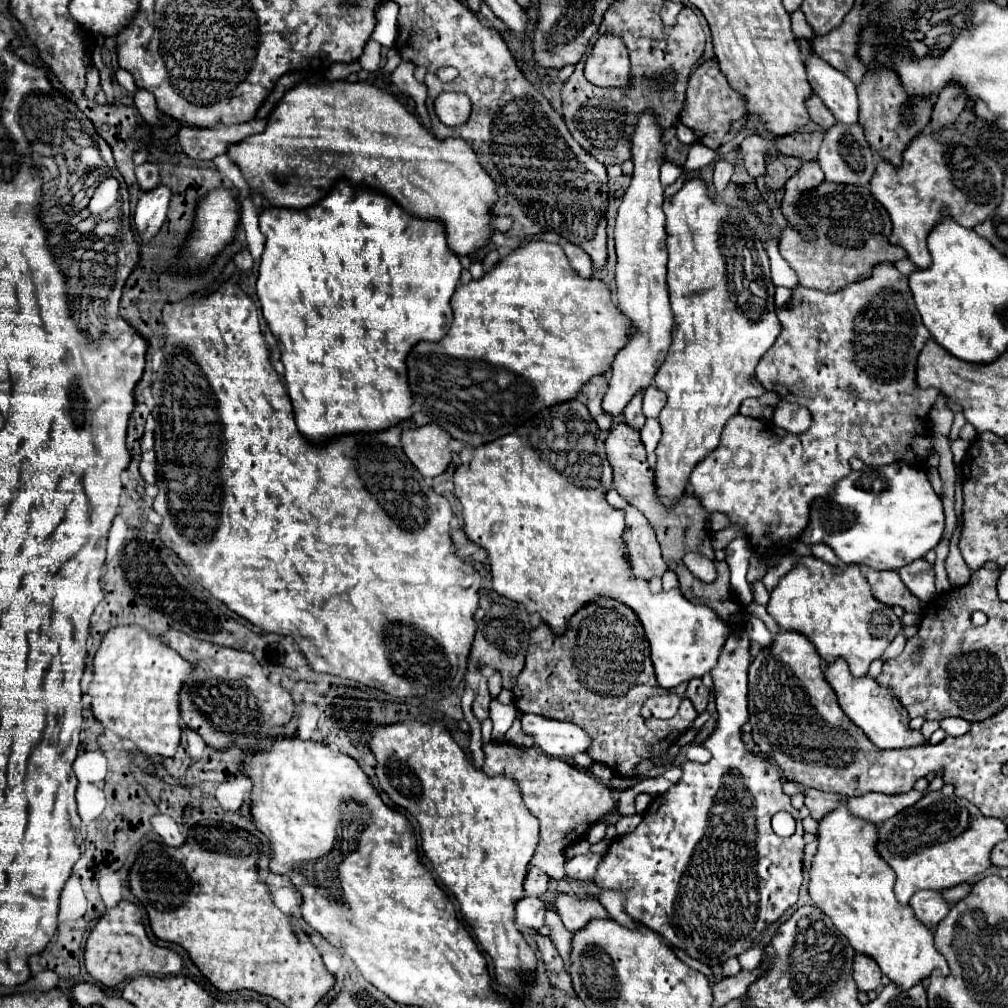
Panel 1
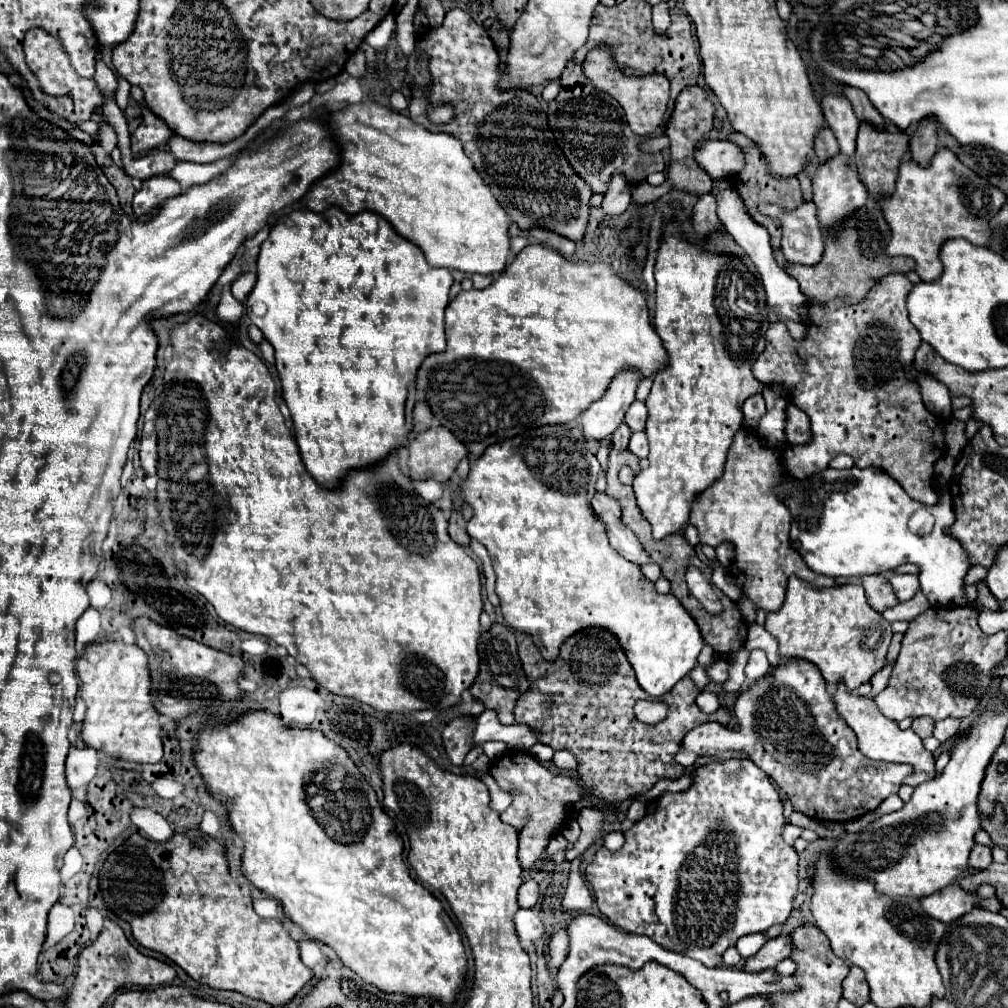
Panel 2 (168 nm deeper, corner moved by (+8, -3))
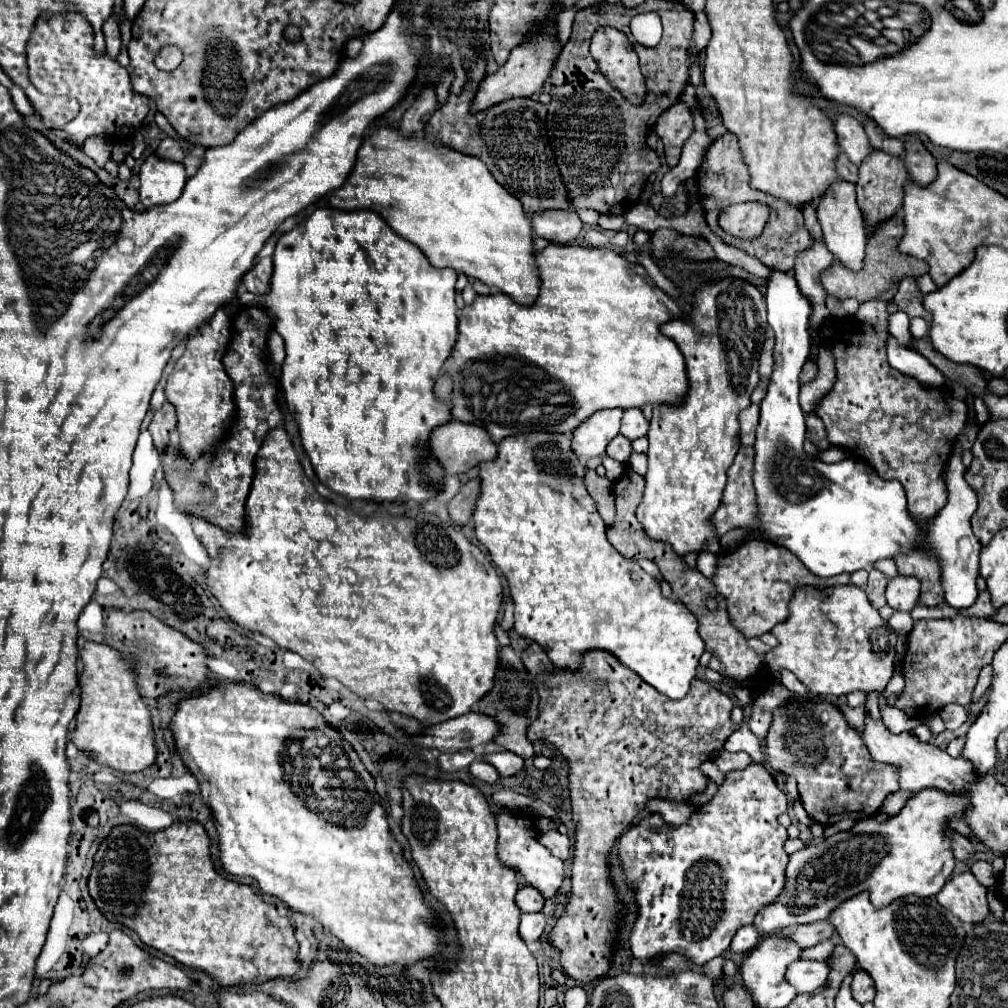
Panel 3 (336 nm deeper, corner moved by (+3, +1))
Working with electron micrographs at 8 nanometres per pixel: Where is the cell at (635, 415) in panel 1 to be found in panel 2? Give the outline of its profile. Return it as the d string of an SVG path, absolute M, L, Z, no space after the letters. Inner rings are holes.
M622 423L614 433L612 433L612 439L610 439L610 445L616 449L616 451L624 451L628 449L628 439L630 439L630 429L626 429L626 423Z

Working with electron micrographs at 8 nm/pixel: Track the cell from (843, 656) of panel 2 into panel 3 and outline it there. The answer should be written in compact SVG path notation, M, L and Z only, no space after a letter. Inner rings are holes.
M839 585L829 589L799 587L789 601L789 619L775 625L771 633L779 639L779 647L765 655L765 665L771 673L789 669L797 679L807 685L813 695L849 695L851 691L883 691L893 675L895 639L897 633L869 603L865 591L855 585Z

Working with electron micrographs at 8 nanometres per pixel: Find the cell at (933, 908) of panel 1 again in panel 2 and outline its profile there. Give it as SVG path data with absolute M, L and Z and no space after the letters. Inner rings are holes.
M956 883L946 885L944 889L936 891L930 897L922 897L920 903L926 909L926 913L930 913L934 919L940 919L942 923L952 923L958 917L970 913L974 907L990 909L990 911L1002 911L1002 903L996 897L982 899L976 893L964 891Z

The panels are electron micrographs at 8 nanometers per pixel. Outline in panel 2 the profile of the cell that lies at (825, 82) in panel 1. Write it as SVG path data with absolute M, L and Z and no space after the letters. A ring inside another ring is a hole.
M826 95L822 99L822 109L824 109L826 125L834 131L834 135L840 143L840 151L844 155L854 155L856 133L858 133L860 121L856 119L850 101L846 101L846 97Z

